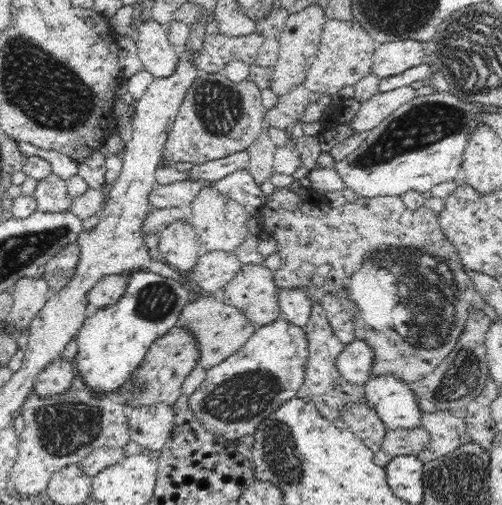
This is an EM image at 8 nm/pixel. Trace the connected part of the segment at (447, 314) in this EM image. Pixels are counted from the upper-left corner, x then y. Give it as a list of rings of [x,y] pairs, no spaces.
[[[277,188],[277,191],[270,196],[264,195],[263,208],[258,214],[260,221],[266,221],[265,231],[274,233],[278,241],[277,252],[281,257],[282,264],[275,271],[275,283],[282,289],[303,290],[308,297],[318,303],[326,294],[335,295],[342,304],[343,310],[350,315],[353,331],[356,338],[361,338],[371,344],[376,350],[376,361],[372,373],[381,376],[382,374],[393,374],[401,377],[404,381],[415,383],[430,375],[443,361],[448,353],[453,351],[465,323],[471,317],[473,309],[482,309],[486,301],[475,288],[475,282],[467,274],[467,269],[463,265],[459,254],[455,249],[453,242],[445,236],[441,224],[439,224],[439,214],[431,208],[422,205],[420,208],[411,210],[403,202],[403,195],[399,196],[377,196],[367,197],[358,196],[354,202],[348,202],[340,208],[330,208],[327,204],[327,198],[319,190],[304,190],[302,194],[296,194],[287,188]]]

